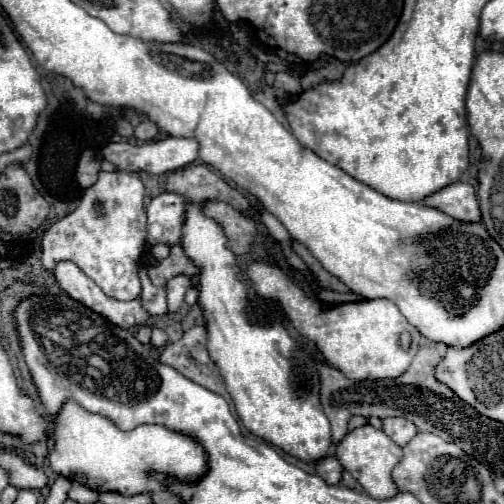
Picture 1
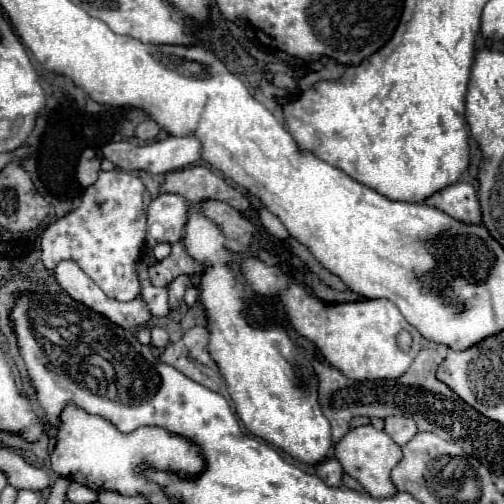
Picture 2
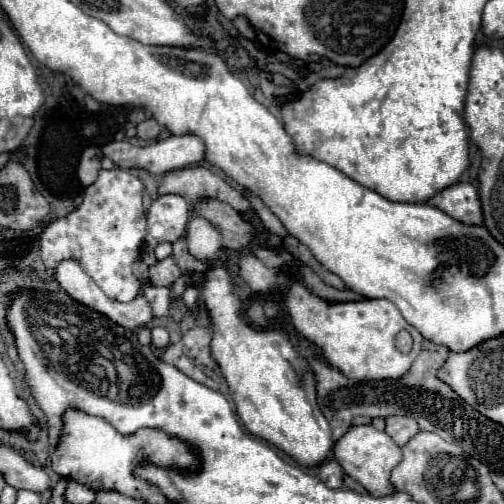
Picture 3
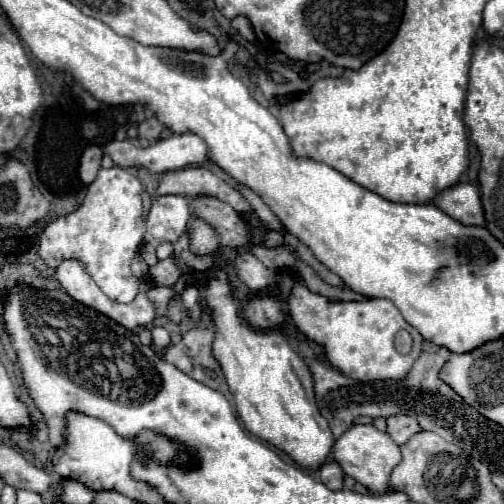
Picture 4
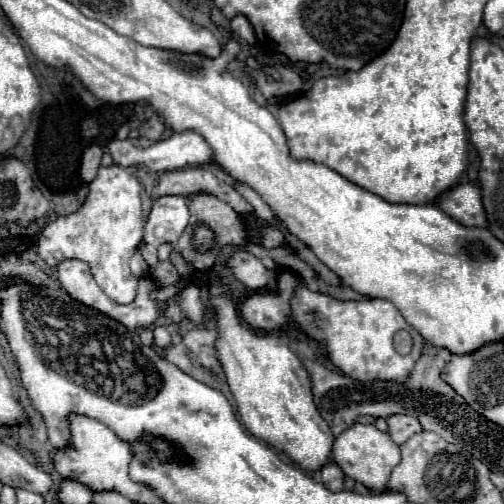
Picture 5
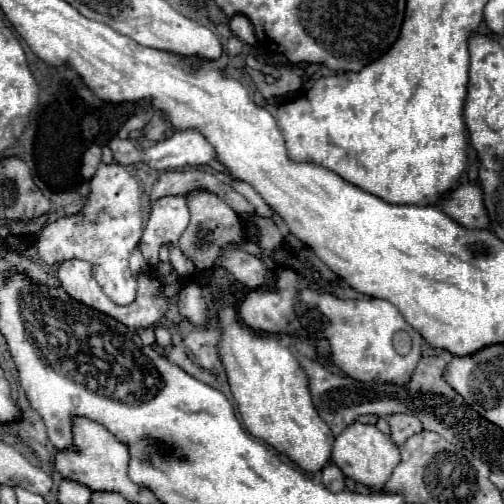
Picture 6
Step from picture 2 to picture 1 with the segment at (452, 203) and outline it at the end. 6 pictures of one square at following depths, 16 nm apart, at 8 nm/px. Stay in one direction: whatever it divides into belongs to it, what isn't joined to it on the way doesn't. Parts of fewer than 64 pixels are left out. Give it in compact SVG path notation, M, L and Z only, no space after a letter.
M454 182L444 186L442 190L426 196L422 200L424 206L446 212L448 216L464 222L480 222L480 208L474 188L468 182Z

